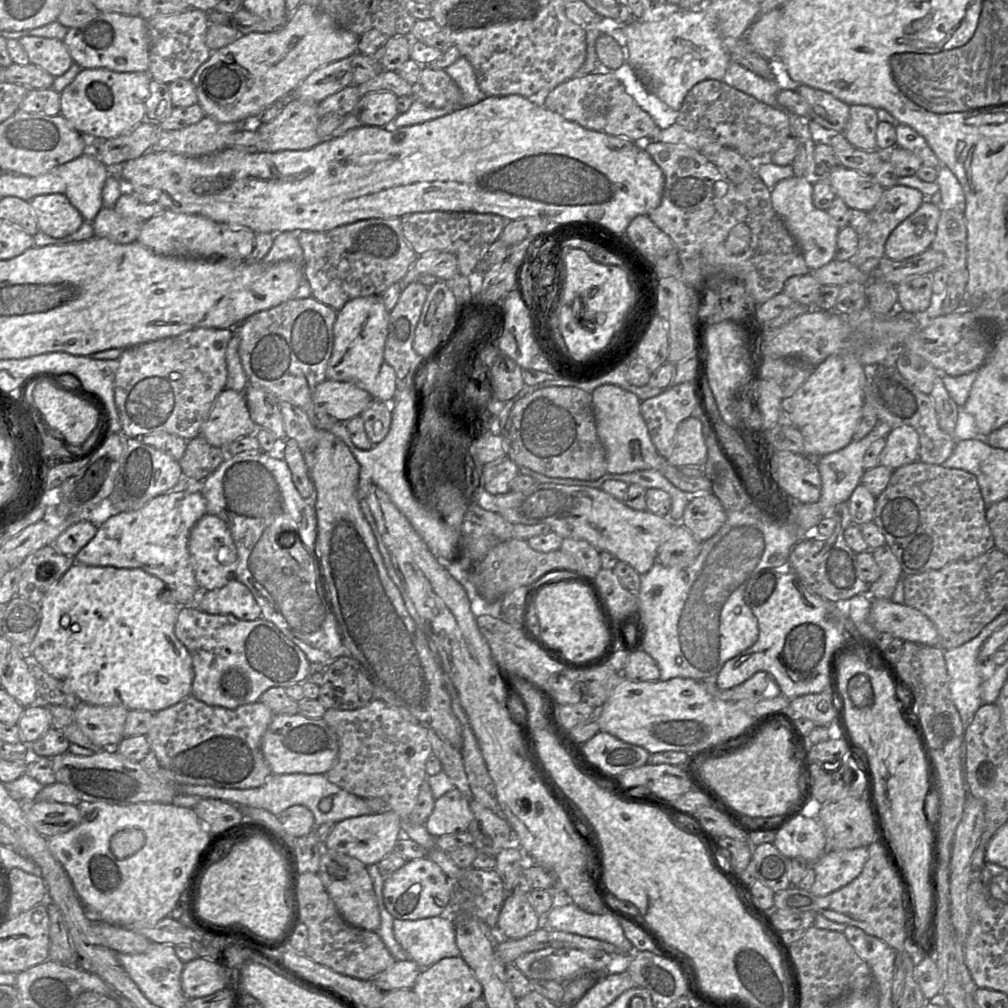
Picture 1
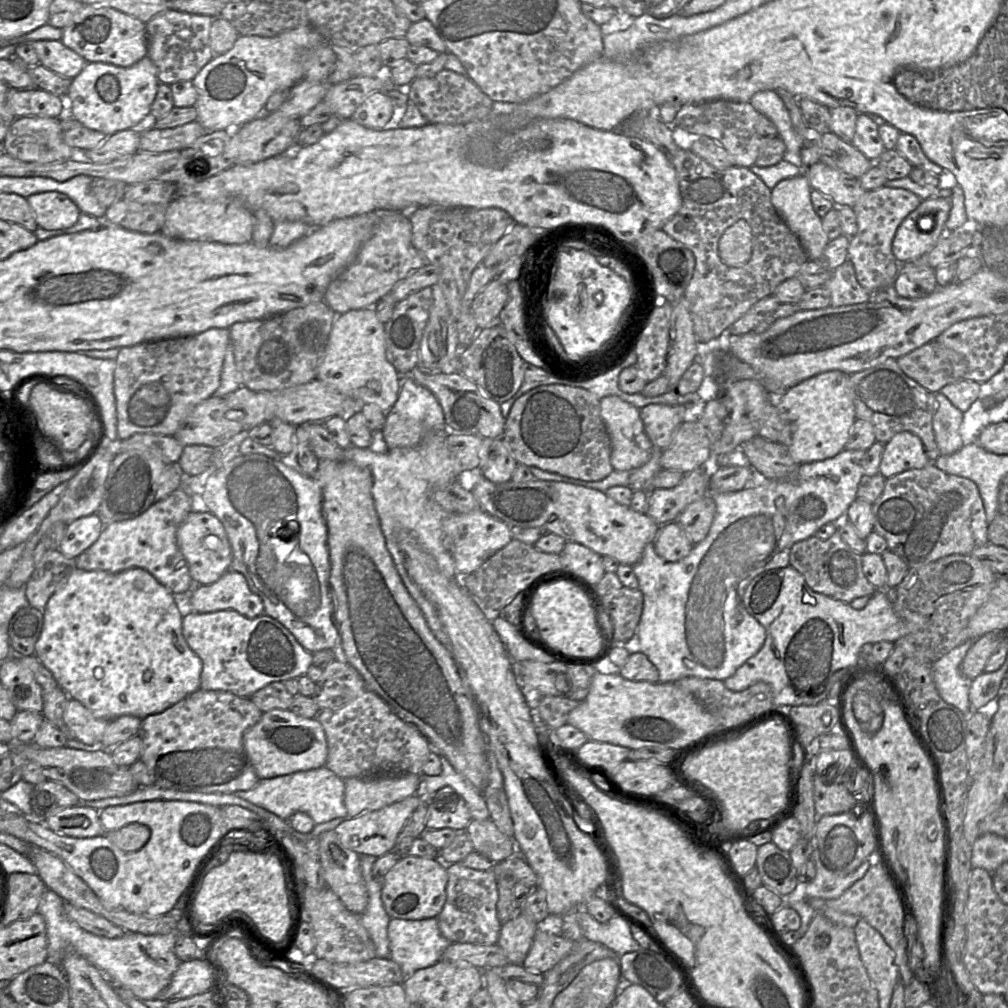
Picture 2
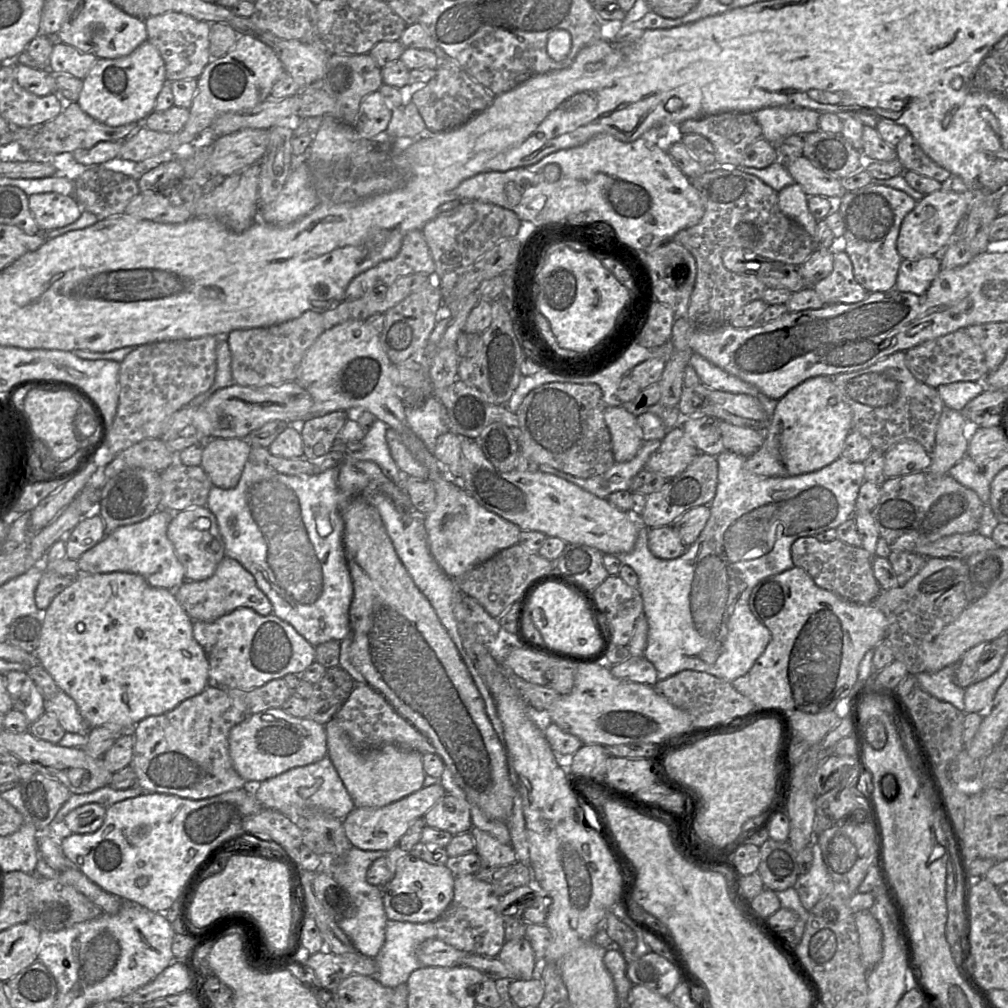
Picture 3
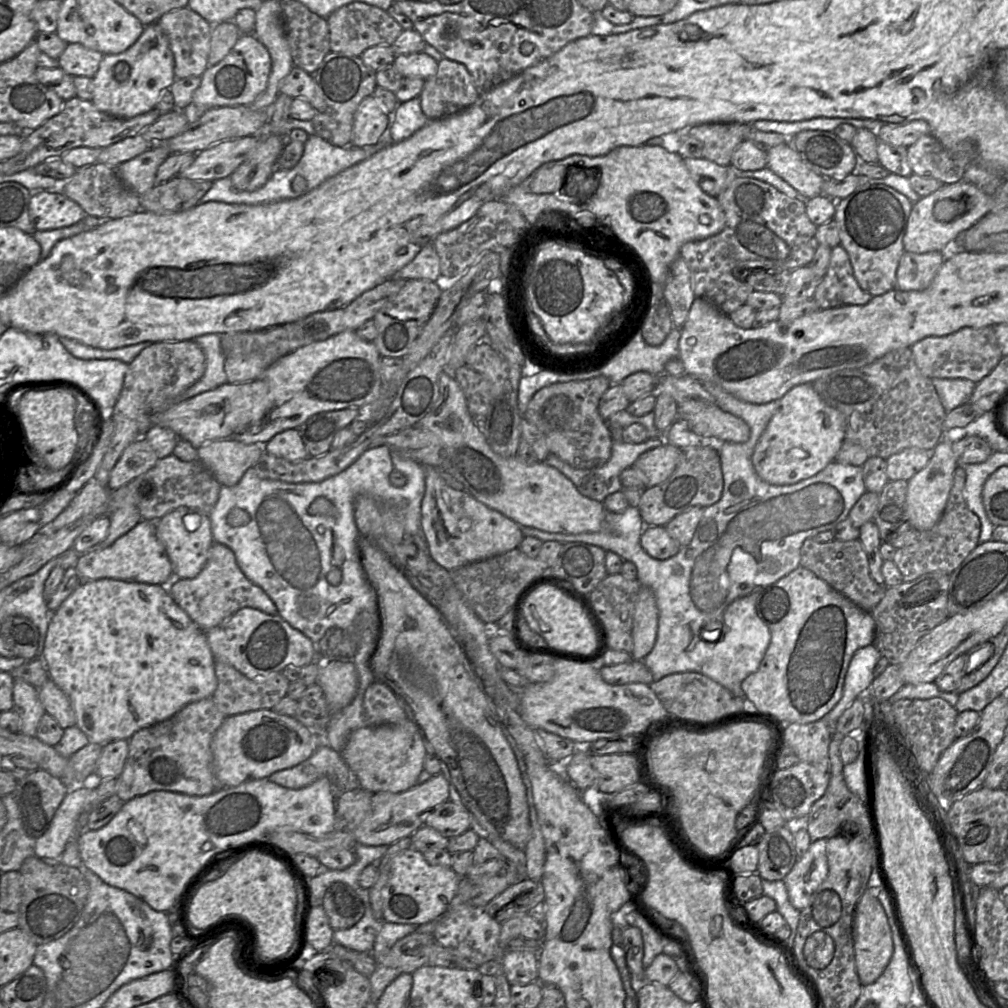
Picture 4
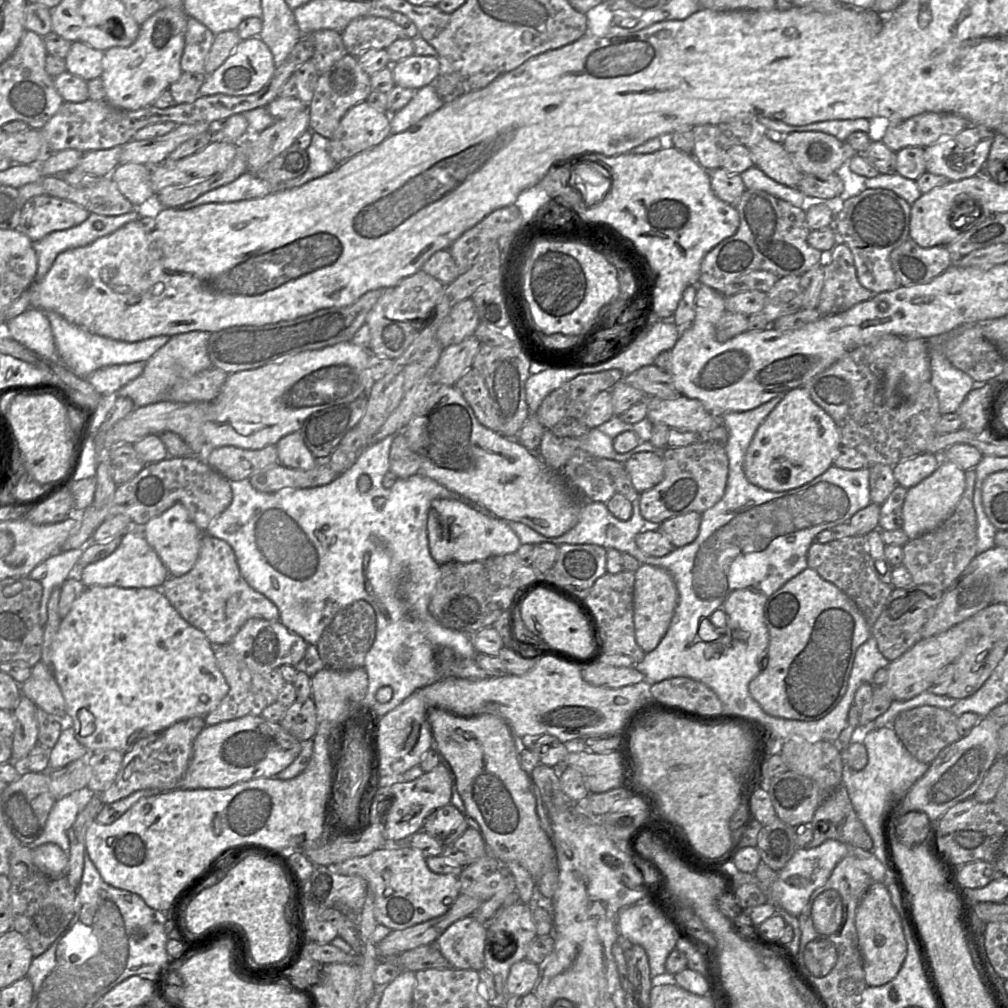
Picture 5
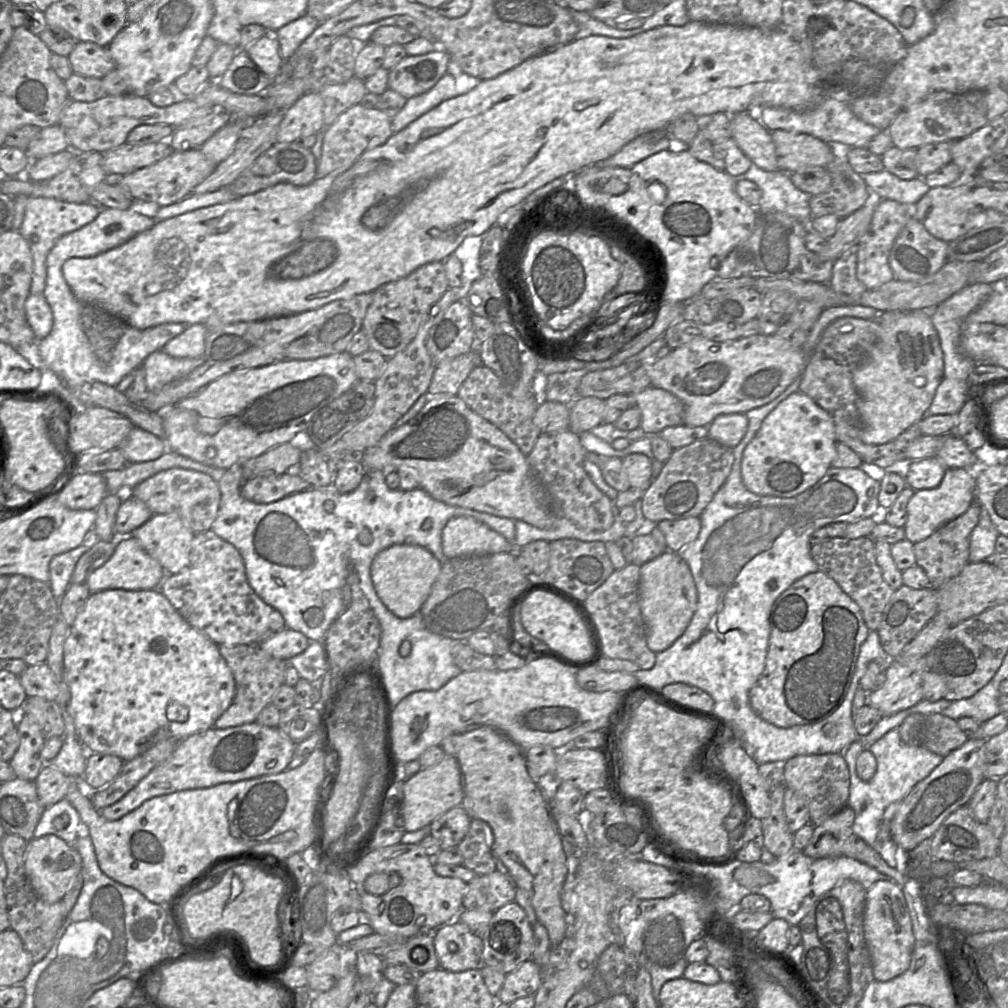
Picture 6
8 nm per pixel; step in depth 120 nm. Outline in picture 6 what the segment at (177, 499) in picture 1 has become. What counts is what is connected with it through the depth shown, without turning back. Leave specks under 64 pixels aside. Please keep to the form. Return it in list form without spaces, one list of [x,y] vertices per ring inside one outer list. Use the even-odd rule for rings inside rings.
[[[130,536],[116,545],[112,556],[87,577],[85,584],[91,594],[111,589],[151,590],[160,585],[165,574],[159,562],[142,548],[135,537]]]

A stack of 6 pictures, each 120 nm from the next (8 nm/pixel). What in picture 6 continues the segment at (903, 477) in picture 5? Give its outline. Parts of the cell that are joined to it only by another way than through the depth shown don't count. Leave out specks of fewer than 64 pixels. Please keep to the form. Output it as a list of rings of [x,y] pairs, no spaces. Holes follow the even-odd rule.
[[[938,457],[912,461],[905,477],[907,486],[913,490],[936,488],[941,483],[946,468]]]

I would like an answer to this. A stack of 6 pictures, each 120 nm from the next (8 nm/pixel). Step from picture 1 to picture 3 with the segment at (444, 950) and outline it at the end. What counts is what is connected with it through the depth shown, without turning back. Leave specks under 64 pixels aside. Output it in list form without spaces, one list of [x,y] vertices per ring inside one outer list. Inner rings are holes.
[[[388,919],[384,944],[374,958],[376,973],[371,977],[374,977],[383,986],[392,989],[401,984],[405,984],[410,974],[422,967],[416,956],[417,947],[430,938],[436,938],[434,922],[410,923]]]

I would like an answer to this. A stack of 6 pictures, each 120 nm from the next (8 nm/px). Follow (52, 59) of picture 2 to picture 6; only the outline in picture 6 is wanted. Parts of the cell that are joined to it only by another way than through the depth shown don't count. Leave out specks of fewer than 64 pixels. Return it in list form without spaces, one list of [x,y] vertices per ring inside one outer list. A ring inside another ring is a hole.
[[[78,42],[68,56],[74,74],[102,79],[115,68],[109,47]]]

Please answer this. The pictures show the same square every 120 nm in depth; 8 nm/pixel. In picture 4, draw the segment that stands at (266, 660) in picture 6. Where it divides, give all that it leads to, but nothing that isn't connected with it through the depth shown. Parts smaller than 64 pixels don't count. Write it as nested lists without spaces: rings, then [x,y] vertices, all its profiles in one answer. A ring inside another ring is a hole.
[[[219,660],[215,661],[215,674],[218,684],[212,699],[226,717],[260,709],[272,709],[287,695],[290,684],[290,681],[281,672],[250,679],[230,664]]]

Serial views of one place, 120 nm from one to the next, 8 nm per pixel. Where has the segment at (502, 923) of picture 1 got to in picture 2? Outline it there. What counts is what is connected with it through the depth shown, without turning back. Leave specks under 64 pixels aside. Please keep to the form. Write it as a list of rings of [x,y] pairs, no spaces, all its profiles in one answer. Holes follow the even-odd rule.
[[[523,913],[501,925],[497,944],[509,964],[522,965],[537,931],[537,923]]]

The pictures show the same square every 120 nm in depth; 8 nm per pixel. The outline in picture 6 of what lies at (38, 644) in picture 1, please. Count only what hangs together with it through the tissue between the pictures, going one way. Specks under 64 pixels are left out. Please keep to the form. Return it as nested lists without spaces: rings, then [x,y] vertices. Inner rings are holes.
[[[111,589],[90,594],[63,648],[63,676],[70,693],[69,714],[88,752],[132,760],[166,739],[184,739],[214,726],[231,705],[235,679],[218,645],[192,627],[158,590]]]

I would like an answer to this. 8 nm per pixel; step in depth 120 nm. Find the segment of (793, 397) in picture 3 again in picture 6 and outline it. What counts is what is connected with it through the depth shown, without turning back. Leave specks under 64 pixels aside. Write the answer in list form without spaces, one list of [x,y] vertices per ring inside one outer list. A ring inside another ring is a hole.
[[[793,392],[766,416],[758,432],[745,447],[741,461],[743,483],[748,490],[758,495],[794,497],[815,485],[832,467],[837,443],[830,413],[803,392]]]

